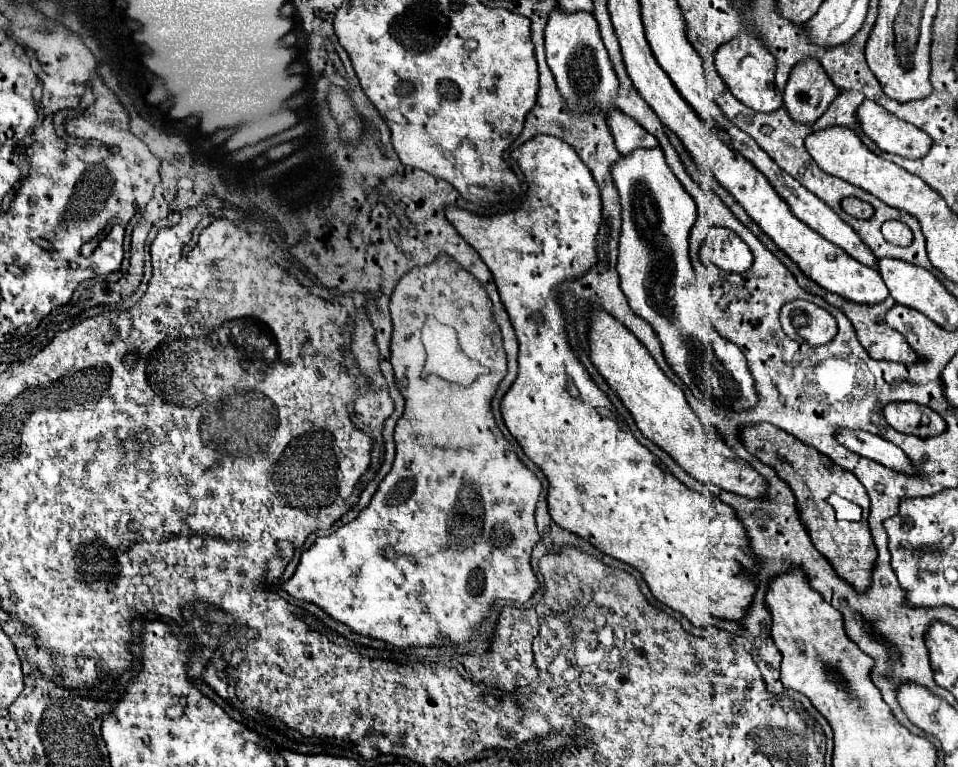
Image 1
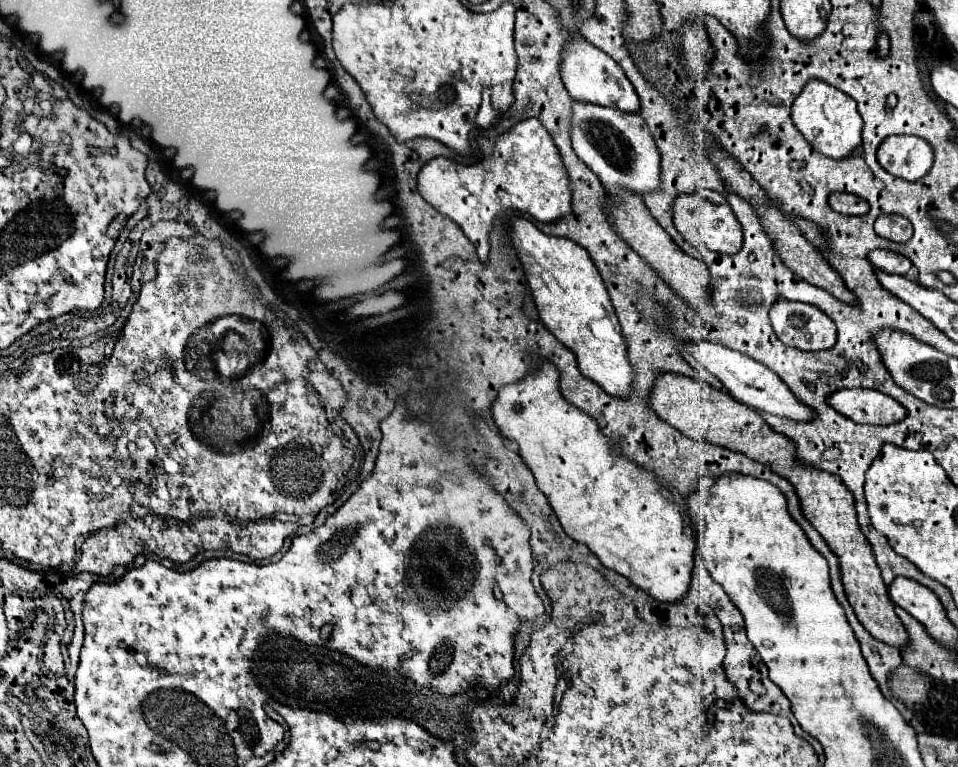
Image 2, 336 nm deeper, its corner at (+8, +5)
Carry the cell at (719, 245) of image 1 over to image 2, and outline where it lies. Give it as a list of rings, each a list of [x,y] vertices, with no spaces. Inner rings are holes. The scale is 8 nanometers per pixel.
[[[711,191],[711,197],[703,197],[699,193],[677,197],[673,205],[673,221],[677,231],[683,235],[683,239],[689,241],[693,247],[705,245],[709,251],[717,251],[723,255],[735,255],[743,247],[741,225],[733,217],[733,211],[719,193]]]

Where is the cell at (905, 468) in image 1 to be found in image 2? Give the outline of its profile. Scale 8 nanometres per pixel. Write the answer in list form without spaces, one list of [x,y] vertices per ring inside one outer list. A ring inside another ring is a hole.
[[[695,343],[695,345],[683,345],[681,347],[681,355],[685,357],[685,361],[689,361],[693,367],[697,369],[705,369],[711,375],[715,375],[725,389],[729,391],[731,397],[735,397],[739,403],[745,403],[747,407],[755,409],[755,411],[765,411],[765,413],[773,413],[779,417],[787,417],[793,421],[813,421],[813,417],[817,415],[813,407],[805,405],[787,385],[785,381],[773,373],[771,369],[767,369],[765,365],[753,361],[747,355],[741,355],[733,349],[725,349],[721,345],[713,345],[713,343]]]

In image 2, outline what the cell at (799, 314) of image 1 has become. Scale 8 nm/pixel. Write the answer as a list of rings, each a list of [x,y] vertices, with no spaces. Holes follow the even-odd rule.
[[[781,299],[771,307],[769,317],[775,335],[789,347],[821,351],[837,341],[833,319],[815,305]]]

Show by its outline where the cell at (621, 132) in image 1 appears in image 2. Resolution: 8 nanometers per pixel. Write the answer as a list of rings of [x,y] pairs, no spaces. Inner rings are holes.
[[[573,37],[571,43],[563,51],[563,63],[561,63],[561,77],[569,91],[569,95],[575,101],[601,105],[601,107],[613,107],[625,113],[639,113],[639,97],[625,77],[623,69],[611,61],[609,55],[599,51],[597,47],[589,45],[583,37]]]

